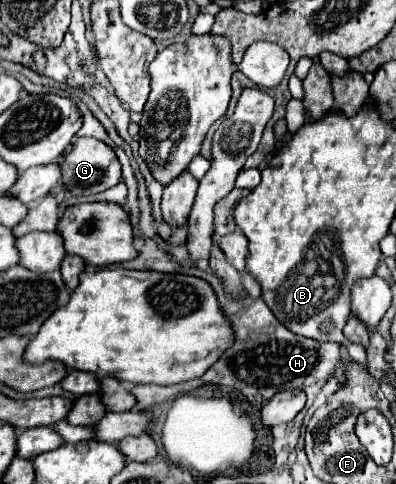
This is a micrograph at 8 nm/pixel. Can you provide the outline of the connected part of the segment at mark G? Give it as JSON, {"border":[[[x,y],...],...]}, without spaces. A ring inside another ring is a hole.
{"border":[[[78,137],[72,143],[72,149],[68,151],[62,167],[62,183],[72,191],[72,195],[94,195],[100,191],[106,191],[114,187],[120,181],[122,167],[112,147],[108,147],[104,141],[92,139],[92,137]]]}

